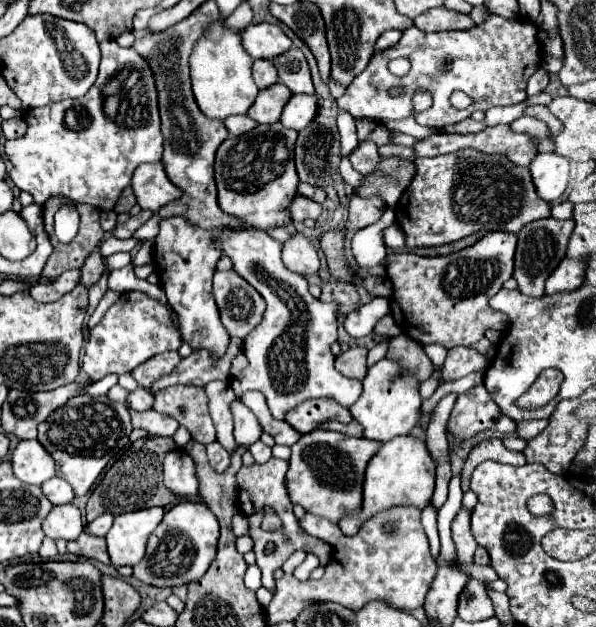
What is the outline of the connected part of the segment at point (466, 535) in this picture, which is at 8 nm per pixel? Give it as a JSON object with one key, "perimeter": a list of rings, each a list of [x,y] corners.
{"perimeter":[[[459,510],[451,530],[453,530],[453,542],[455,542],[455,548],[457,548],[459,560],[463,564],[473,564],[473,554],[475,554],[477,542],[473,538],[471,530],[469,530],[469,512]]]}

